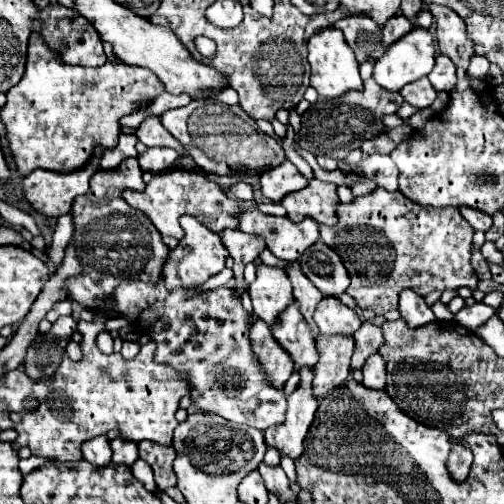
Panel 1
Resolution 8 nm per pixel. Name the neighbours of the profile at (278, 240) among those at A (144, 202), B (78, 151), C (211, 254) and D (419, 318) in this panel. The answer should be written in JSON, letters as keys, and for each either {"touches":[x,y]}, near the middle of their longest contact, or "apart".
{"A":{"touches":[234,219]},"B":"apart","C":"apart","D":"apart"}

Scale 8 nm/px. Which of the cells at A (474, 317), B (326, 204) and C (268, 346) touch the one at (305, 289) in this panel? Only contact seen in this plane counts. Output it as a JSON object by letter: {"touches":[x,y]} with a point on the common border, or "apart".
{"A":"apart","B":"apart","C":"apart"}

